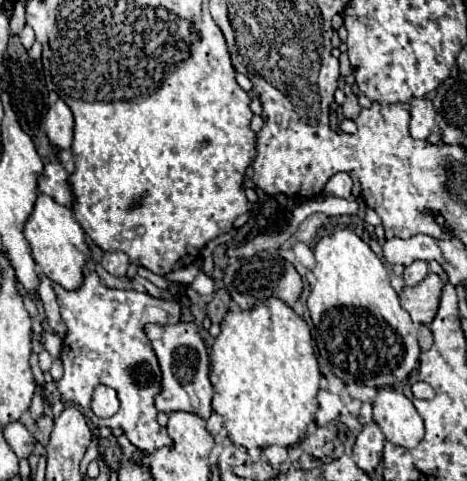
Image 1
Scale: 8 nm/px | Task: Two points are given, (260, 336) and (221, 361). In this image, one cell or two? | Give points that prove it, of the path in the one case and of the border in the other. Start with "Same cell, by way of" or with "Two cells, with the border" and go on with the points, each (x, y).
Same cell, by way of (227, 347), (225, 358)

